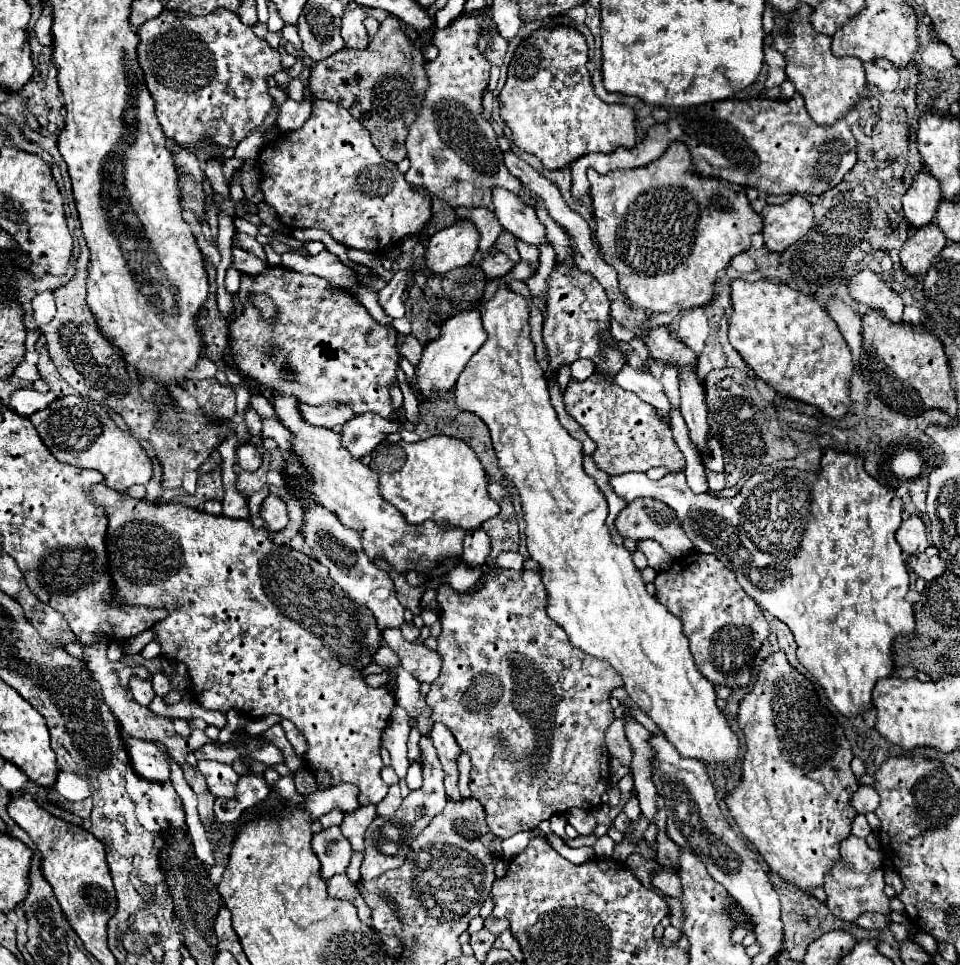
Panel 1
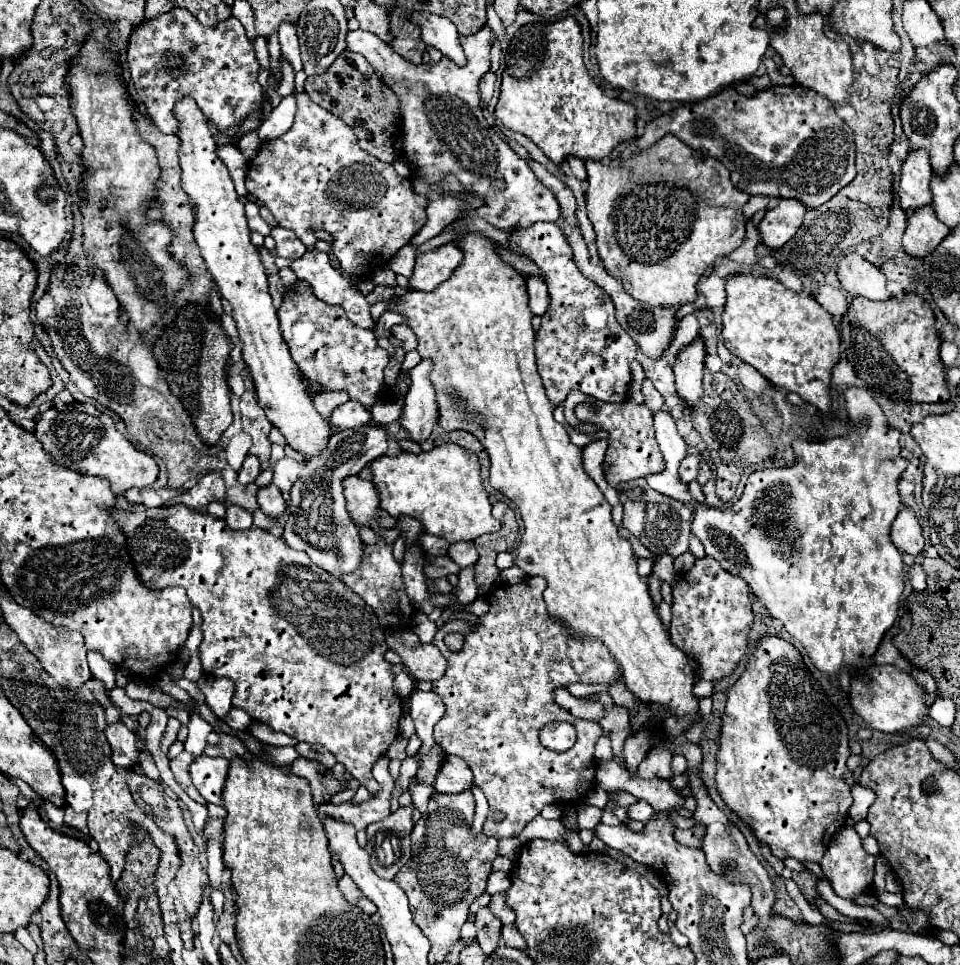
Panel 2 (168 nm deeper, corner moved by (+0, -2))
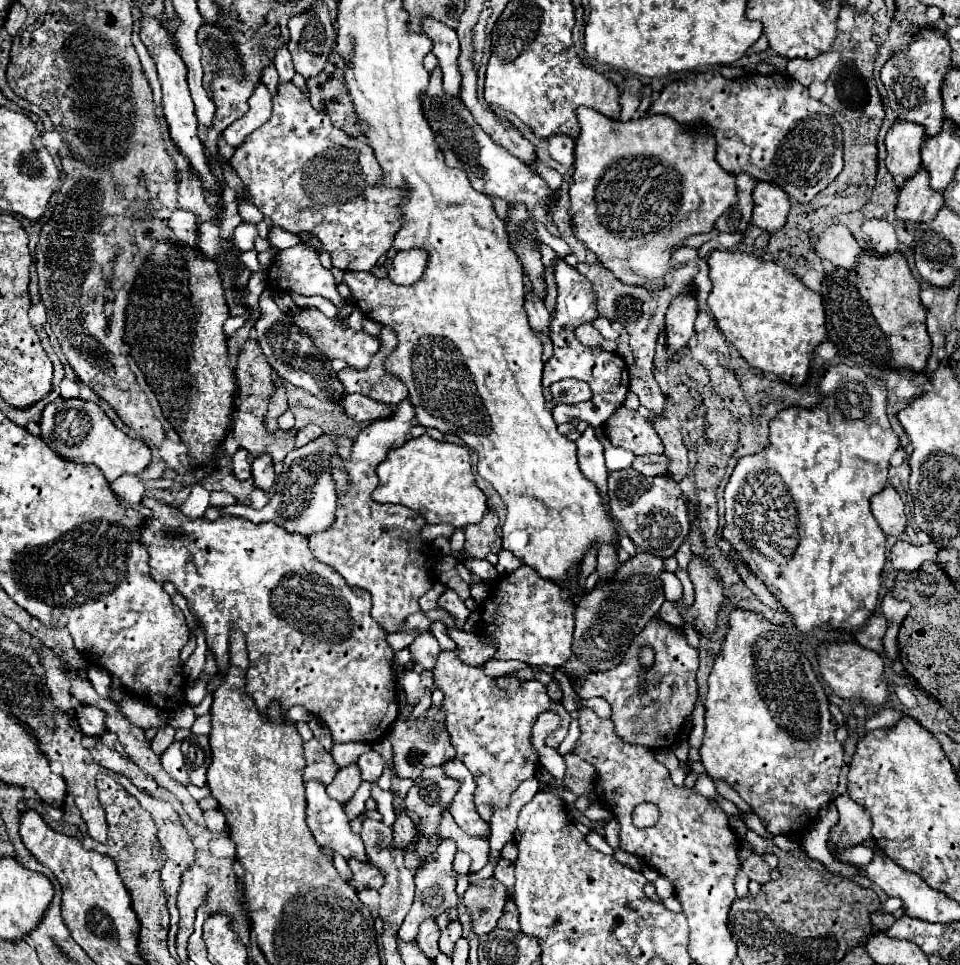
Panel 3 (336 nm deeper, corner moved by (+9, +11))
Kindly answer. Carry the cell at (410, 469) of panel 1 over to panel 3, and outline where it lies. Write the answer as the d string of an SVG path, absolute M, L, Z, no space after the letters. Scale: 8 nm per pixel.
M424 434L390 450L386 460L378 464L376 474L380 478L378 488L372 492L376 502L408 506L424 516L428 524L446 522L454 528L466 528L468 524L480 522L488 510L486 496L476 486L466 446L438 442Z

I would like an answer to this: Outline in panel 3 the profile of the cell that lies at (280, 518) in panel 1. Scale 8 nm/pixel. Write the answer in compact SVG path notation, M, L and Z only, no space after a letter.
M262 454L256 456L252 462L252 480L254 486L268 492L274 484L274 466L272 466L272 458L270 454Z

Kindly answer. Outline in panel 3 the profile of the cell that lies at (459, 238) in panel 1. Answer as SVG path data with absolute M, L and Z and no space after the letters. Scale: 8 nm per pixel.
M400 250L388 266L388 278L394 284L414 284L422 278L428 254L424 250Z

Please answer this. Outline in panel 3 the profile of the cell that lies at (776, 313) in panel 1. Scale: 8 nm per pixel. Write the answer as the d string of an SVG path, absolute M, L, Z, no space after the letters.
M714 250L708 258L712 292L708 296L708 308L714 314L718 330L740 352L740 356L766 374L774 374L780 380L800 386L804 384L810 368L810 354L820 342L826 340L826 318L822 298L818 292L806 288L792 272L776 262L766 262L756 254L740 250Z

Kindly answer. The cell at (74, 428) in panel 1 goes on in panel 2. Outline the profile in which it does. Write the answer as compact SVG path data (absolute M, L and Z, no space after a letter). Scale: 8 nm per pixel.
M69 403L63 409L47 409L37 419L35 437L59 465L79 471L83 475L97 475L109 479L111 491L115 495L123 495L131 487L149 487L159 475L155 459L139 451L131 441L127 441L115 429L115 421L91 403Z

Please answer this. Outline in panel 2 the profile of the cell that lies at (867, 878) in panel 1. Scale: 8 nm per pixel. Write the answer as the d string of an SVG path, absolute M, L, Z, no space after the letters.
M845 825L843 829L839 829L833 839L831 839L831 845L825 853L825 857L821 859L821 869L823 869L823 875L829 879L833 891L847 899L847 901L853 901L859 897L859 895L865 895L873 889L873 875L875 875L875 861L877 857L875 855L869 855L863 845L861 845L861 837L857 835L857 831L851 827L851 825Z

